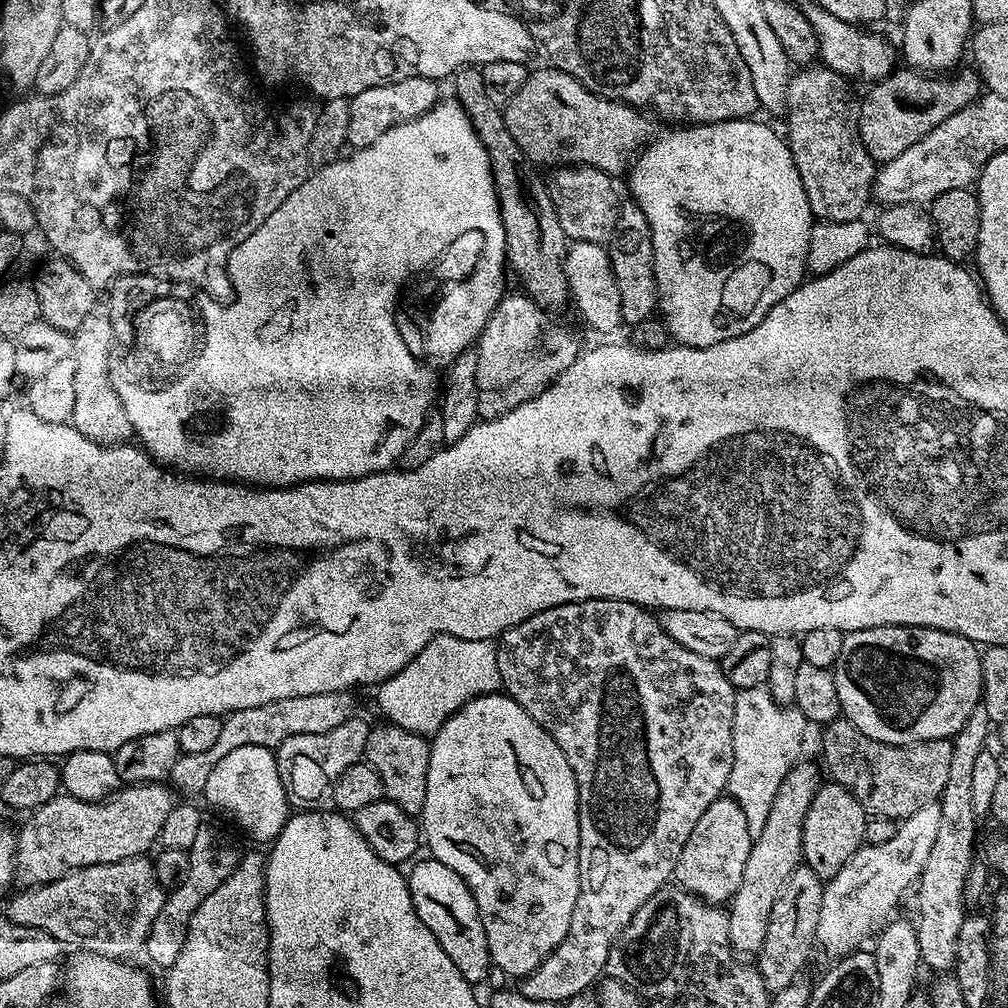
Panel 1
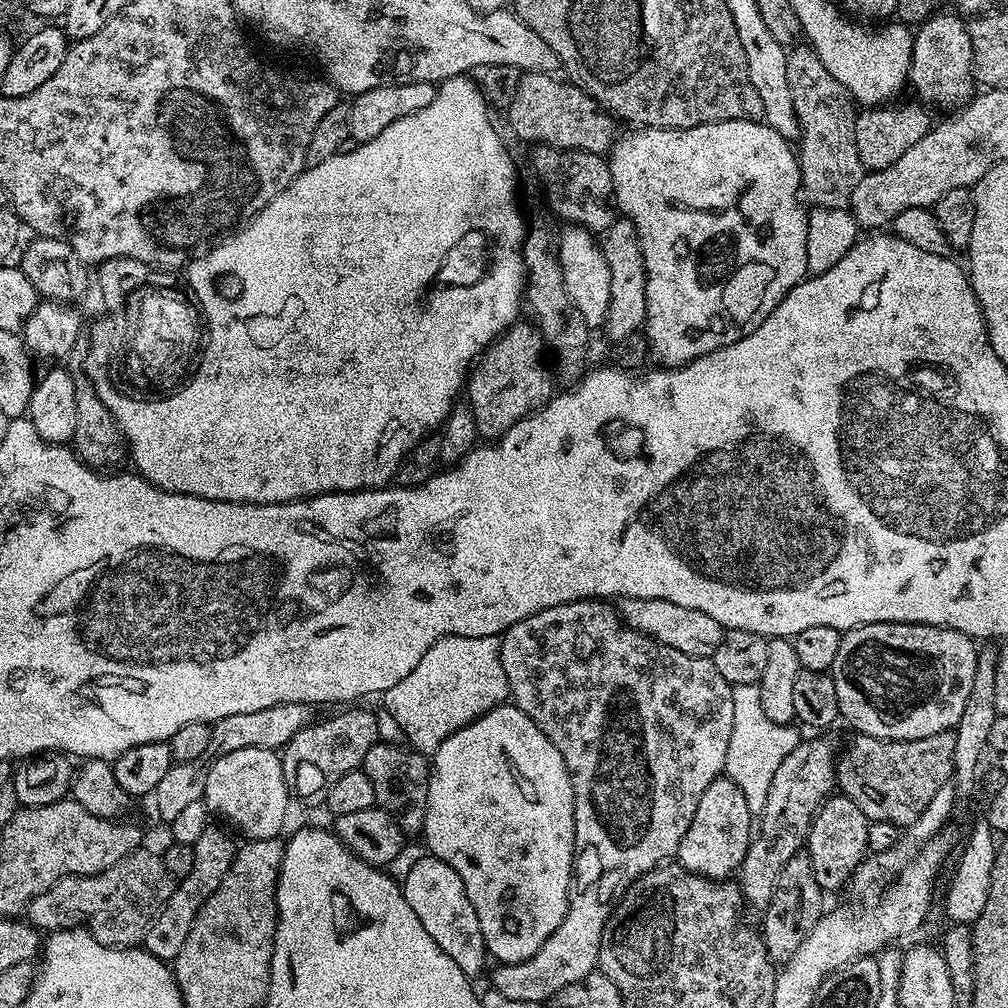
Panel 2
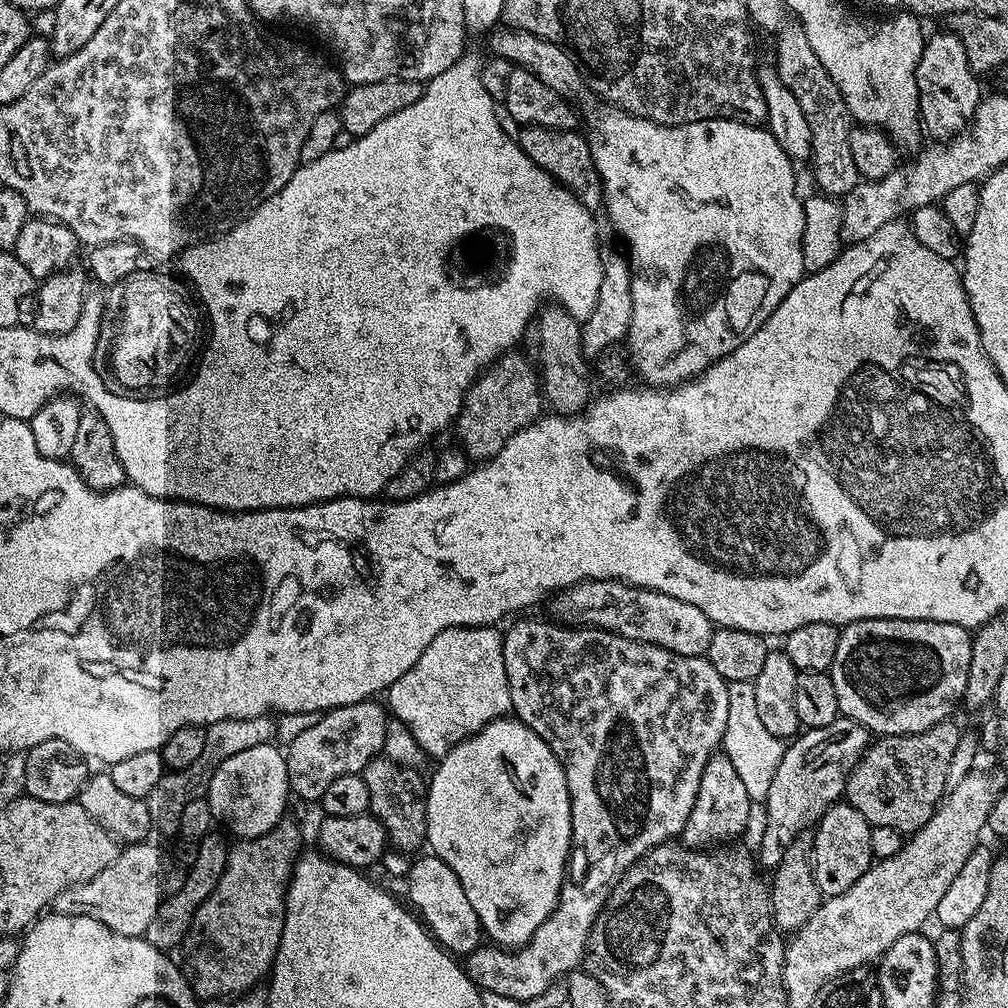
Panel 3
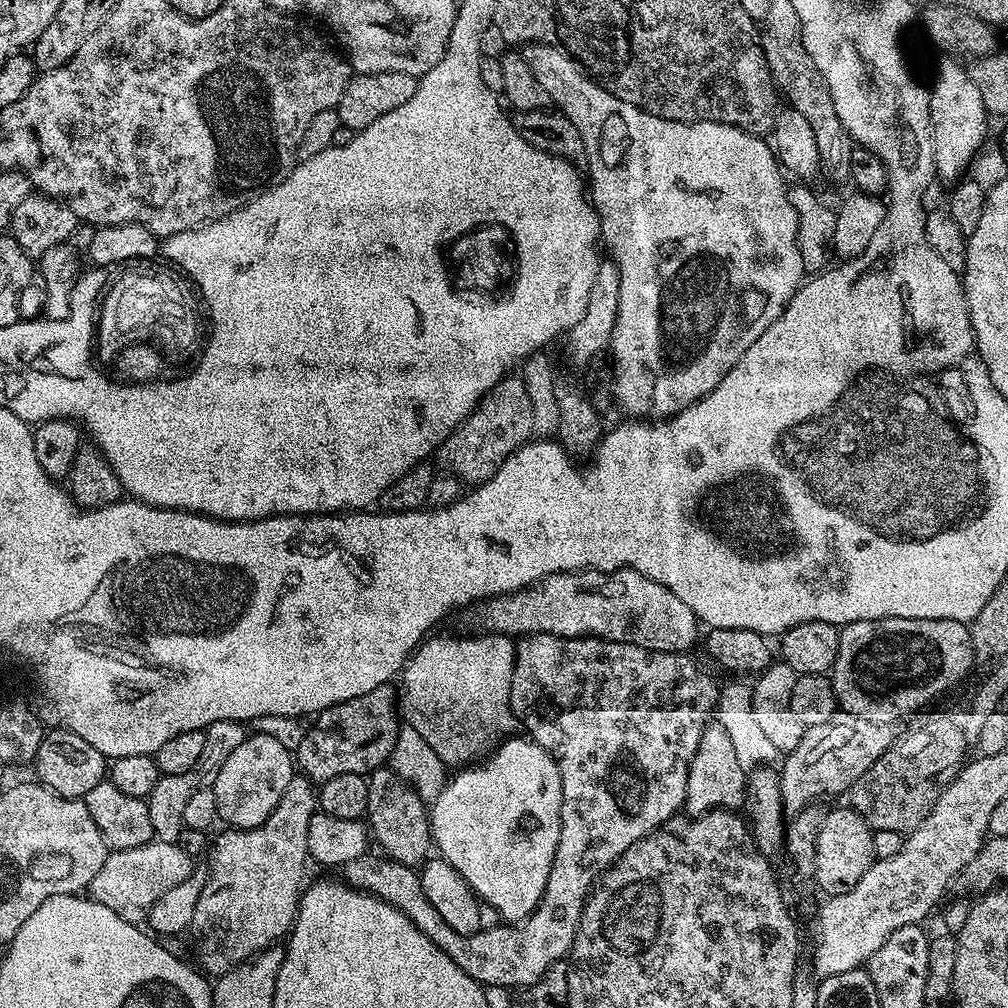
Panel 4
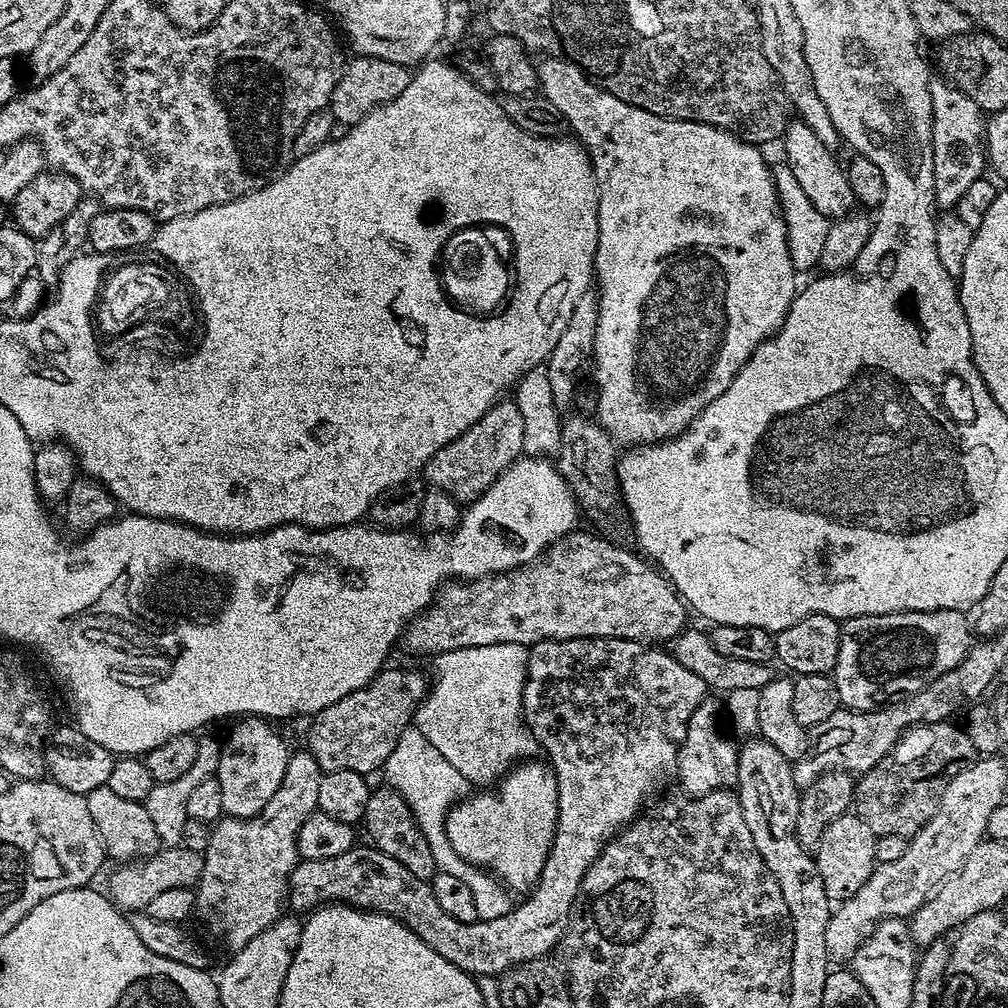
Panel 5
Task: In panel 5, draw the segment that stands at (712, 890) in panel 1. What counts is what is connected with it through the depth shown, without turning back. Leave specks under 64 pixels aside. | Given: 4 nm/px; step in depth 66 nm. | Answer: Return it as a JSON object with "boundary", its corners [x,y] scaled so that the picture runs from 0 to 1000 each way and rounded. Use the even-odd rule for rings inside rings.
{"boundary":[[[700,692],[685,708],[685,716],[678,734],[674,735],[675,748],[671,751],[674,777],[679,777],[684,791],[699,790],[705,786],[722,784],[727,781],[732,772],[732,738],[718,727],[714,719],[716,698],[710,692]]]}

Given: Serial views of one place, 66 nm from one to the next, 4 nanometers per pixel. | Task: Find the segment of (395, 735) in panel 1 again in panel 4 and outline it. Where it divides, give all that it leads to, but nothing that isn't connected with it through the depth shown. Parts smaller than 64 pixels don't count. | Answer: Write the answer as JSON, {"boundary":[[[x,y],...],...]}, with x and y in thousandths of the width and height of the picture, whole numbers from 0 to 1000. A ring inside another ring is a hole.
{"boundary":[[[378,760],[364,771],[365,805],[363,816],[368,828],[377,836],[376,844],[384,852],[404,861],[416,862],[430,844],[429,818],[423,796],[404,776],[390,766],[388,761]]]}

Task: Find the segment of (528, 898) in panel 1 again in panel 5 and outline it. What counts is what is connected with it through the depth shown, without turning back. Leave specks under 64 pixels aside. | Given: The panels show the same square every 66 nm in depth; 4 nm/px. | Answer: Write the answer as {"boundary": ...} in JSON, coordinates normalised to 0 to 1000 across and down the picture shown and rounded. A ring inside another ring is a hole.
{"boundary":[[[532,756],[513,758],[487,784],[473,785],[473,790],[455,795],[440,816],[442,831],[457,851],[486,863],[497,877],[515,887],[523,886],[539,869],[554,812],[552,767],[543,757],[528,757]]]}

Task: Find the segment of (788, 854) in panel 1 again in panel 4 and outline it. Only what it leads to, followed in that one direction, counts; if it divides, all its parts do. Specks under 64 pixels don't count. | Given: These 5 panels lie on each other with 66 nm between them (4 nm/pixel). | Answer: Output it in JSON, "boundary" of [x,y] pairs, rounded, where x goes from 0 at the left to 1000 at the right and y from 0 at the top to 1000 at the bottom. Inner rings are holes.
{"boundary":[[[838,705],[812,720],[798,722],[792,740],[777,751],[778,759],[772,762],[779,807],[792,807],[803,798],[816,795],[816,790],[840,787],[847,775],[855,772],[855,768],[859,768],[859,764],[863,764],[890,734],[889,724],[886,719],[868,718]]]}

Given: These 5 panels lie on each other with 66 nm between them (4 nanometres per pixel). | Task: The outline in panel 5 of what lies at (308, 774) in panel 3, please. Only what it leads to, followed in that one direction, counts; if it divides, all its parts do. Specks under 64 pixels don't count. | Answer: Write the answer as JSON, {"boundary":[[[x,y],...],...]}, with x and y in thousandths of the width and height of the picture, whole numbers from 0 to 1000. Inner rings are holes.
{"boundary":[[[389,662],[378,665],[362,683],[343,688],[343,692],[335,692],[335,696],[309,711],[310,723],[306,726],[304,742],[315,756],[318,767],[351,764],[366,768],[380,763],[387,744],[391,744],[395,732],[410,717],[413,701],[425,689],[427,682],[419,668]]]}

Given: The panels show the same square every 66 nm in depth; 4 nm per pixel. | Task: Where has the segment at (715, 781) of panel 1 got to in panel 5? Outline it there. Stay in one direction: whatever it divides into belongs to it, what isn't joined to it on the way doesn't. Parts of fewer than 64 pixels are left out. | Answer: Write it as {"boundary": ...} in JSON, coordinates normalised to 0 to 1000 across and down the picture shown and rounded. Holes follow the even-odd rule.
{"boundary":[[[586,631],[585,633],[569,633],[568,635],[539,635],[524,643],[524,672],[520,678],[520,704],[518,709],[521,718],[530,728],[533,739],[538,743],[538,746],[545,750],[543,753],[546,755],[546,761],[552,767],[554,812],[552,813],[552,826],[540,856],[540,867],[527,882],[526,887],[517,892],[521,893],[517,897],[515,894],[507,905],[498,907],[498,911],[474,912],[465,917],[454,915],[454,911],[446,911],[446,907],[442,907],[442,903],[438,903],[438,899],[435,899],[435,891],[431,891],[431,883],[426,874],[411,871],[411,867],[407,867],[407,863],[403,863],[403,859],[399,859],[399,855],[391,855],[391,851],[387,851],[383,846],[375,844],[372,839],[364,839],[365,841],[350,839],[347,843],[343,843],[343,847],[335,847],[335,851],[298,853],[294,858],[294,862],[286,868],[285,900],[287,902],[289,900],[295,901],[299,907],[302,907],[307,903],[313,903],[322,897],[332,895],[345,897],[349,901],[360,901],[367,905],[378,905],[395,915],[399,915],[407,923],[411,923],[411,927],[415,927],[415,931],[419,931],[419,935],[423,935],[423,938],[427,938],[427,942],[435,942],[435,946],[438,946],[438,950],[442,950],[442,954],[450,954],[450,958],[454,958],[469,970],[476,967],[488,967],[492,970],[516,956],[524,956],[527,952],[543,949],[547,945],[544,943],[551,937],[553,939],[559,934],[561,925],[563,924],[567,911],[567,899],[571,896],[571,888],[575,886],[575,876],[583,860],[595,850],[596,843],[599,842],[600,837],[608,829],[632,813],[634,806],[631,805],[634,804],[635,798],[642,796],[643,789],[650,784],[651,778],[659,778],[662,774],[670,775],[672,773],[671,751],[675,748],[673,736],[678,734],[681,728],[685,708],[688,708],[691,700],[703,689],[704,684],[702,680],[696,677],[696,673],[692,673],[692,669],[688,669],[688,665],[681,665],[681,661],[677,661],[677,657],[673,657],[666,646],[659,644],[658,647],[655,643],[647,642],[651,641],[644,641],[642,638],[633,635],[614,635],[608,631]]]}

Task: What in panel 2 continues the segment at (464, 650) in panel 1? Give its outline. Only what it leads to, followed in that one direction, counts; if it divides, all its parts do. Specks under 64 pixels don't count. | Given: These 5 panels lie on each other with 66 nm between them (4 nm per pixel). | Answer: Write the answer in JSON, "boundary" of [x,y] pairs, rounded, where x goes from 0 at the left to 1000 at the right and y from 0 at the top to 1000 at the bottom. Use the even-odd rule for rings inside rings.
{"boundary":[[[438,631],[419,649],[419,653],[415,653],[415,661],[411,661],[399,677],[391,677],[387,685],[380,687],[379,701],[391,708],[398,731],[412,745],[432,748],[446,728],[505,693],[496,636],[496,631]]]}

